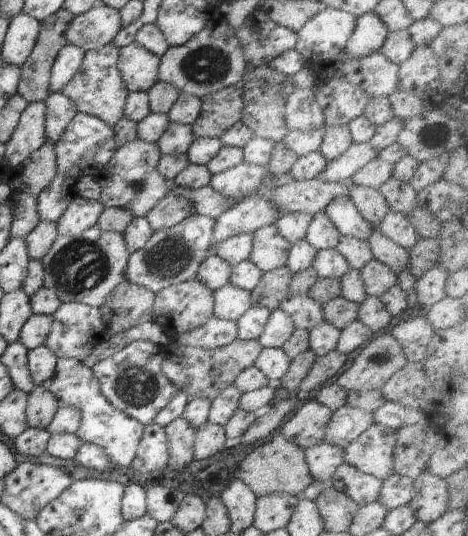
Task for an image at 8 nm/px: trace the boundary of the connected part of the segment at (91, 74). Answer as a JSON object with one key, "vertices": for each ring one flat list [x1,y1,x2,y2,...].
{"vertices":[[107,44,85,52,79,71,61,89,61,93,75,103,79,112,93,115,109,127,113,127,124,116,128,96,121,73,117,69,119,50,116,45]]}

